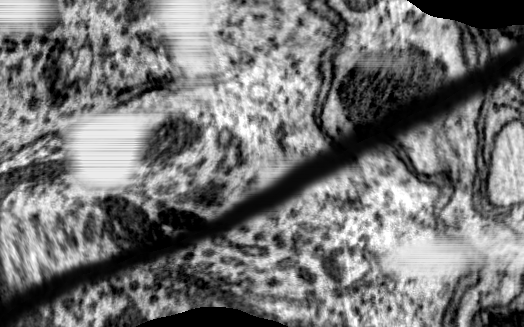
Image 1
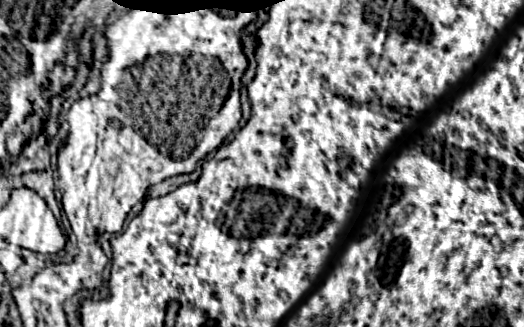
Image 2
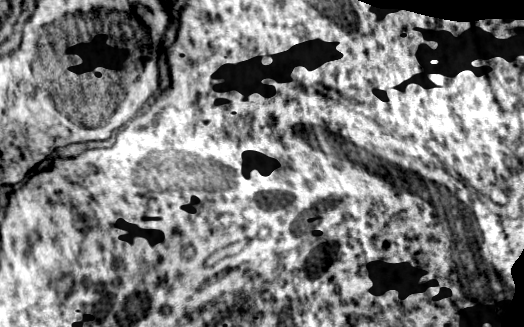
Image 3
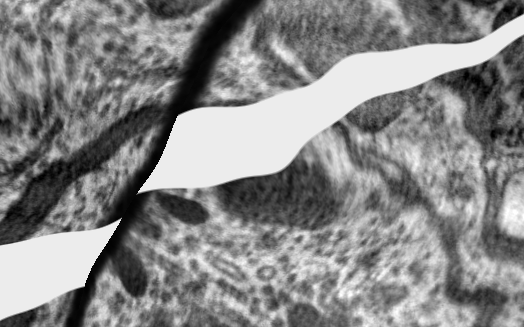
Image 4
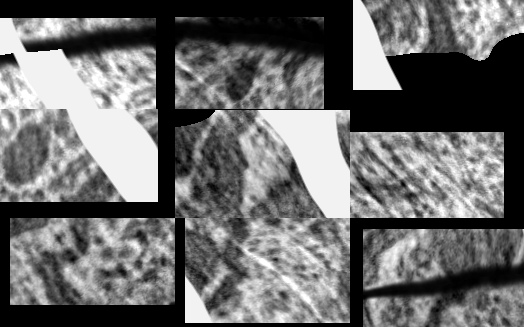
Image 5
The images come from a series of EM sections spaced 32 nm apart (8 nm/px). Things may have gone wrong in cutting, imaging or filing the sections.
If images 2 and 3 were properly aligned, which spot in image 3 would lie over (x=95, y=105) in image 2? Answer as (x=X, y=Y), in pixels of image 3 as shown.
(x=7, y=63)

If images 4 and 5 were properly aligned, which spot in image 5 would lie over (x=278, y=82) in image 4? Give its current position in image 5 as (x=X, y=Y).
(x=224, y=310)

